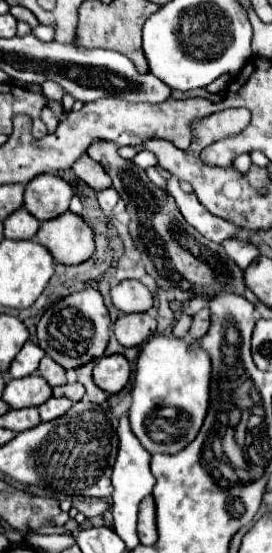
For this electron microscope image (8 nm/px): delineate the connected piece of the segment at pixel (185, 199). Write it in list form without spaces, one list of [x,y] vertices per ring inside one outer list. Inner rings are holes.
[[[171,178],[171,180],[167,182],[167,188],[169,188],[169,194],[173,194],[173,198],[175,198],[175,202],[177,202],[181,214],[185,216],[185,220],[187,220],[197,232],[201,232],[207,240],[219,244],[219,242],[223,242],[225,238],[247,236],[247,232],[245,232],[241,226],[235,226],[233,222],[211,214],[211,212],[197,200],[197,194],[195,194],[195,192],[185,194],[185,192],[179,188],[177,178]]]

